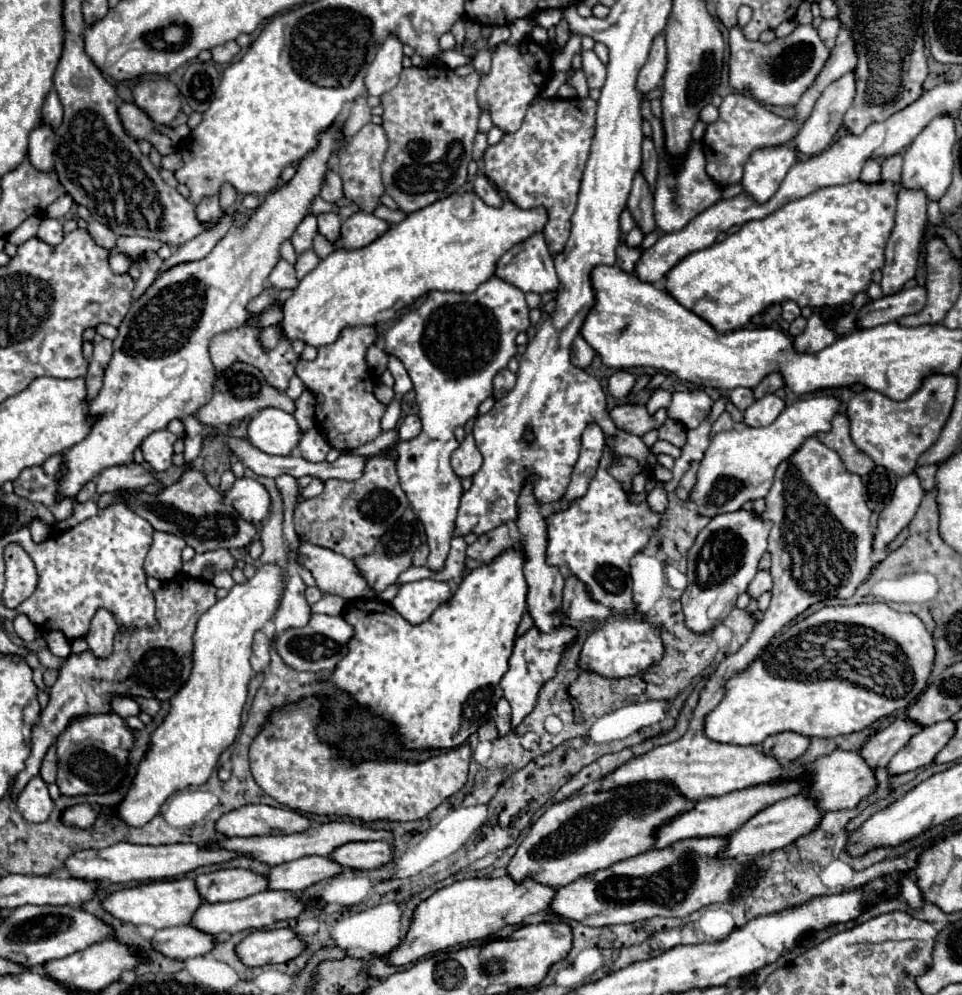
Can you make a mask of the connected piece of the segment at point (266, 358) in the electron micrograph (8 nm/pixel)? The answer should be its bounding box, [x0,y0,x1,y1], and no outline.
[210,305,300,393]

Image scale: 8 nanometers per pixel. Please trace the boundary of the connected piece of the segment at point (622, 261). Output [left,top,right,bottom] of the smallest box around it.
[616,243,642,273]

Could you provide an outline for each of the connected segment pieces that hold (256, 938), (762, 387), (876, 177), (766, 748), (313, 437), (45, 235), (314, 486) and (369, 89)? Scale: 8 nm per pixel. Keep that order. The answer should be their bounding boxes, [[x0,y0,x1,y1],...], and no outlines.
[[236,929,304,967],[754,371,784,399],[860,161,880,183],[762,733,810,761],[298,427,332,463],[36,217,64,245],[298,479,324,501],[364,37,402,95]]

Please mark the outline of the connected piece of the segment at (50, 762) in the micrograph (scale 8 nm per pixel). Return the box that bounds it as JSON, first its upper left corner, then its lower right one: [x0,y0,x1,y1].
[40,745,56,783]

